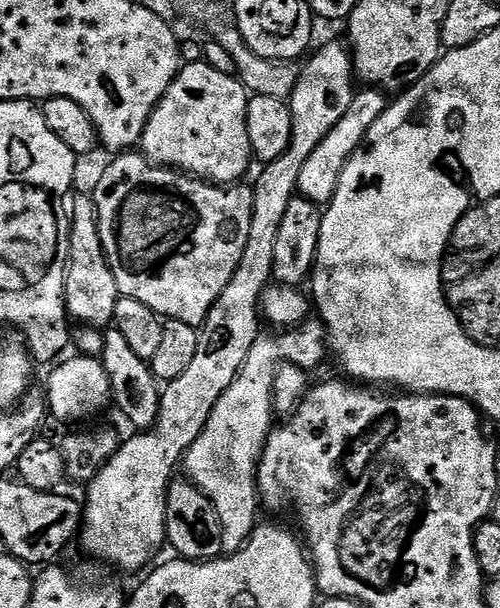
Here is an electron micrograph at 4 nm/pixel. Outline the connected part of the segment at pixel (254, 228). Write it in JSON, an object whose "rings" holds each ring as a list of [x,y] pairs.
{"rings":[[[340,43],[325,44],[302,64],[299,79],[289,96],[293,117],[289,149],[285,149],[277,161],[266,164],[253,182],[253,217],[249,221],[245,253],[241,253],[241,261],[229,285],[225,285],[221,297],[217,297],[213,309],[209,309],[205,317],[192,363],[181,377],[162,388],[155,426],[132,434],[132,439],[124,438],[101,473],[92,483],[86,484],[87,499],[77,543],[83,546],[85,554],[95,559],[116,563],[123,571],[139,571],[142,567],[150,568],[156,562],[155,554],[168,542],[167,490],[173,473],[193,441],[197,441],[205,429],[213,405],[221,401],[221,393],[233,385],[241,365],[245,365],[245,357],[249,357],[249,349],[253,349],[253,341],[260,337],[261,304],[263,295],[273,283],[277,233],[289,209],[289,201],[297,197],[297,177],[301,177],[301,168],[313,154],[313,149],[329,137],[329,129],[333,129],[351,108],[357,90],[355,64],[351,62],[350,50]]]}

